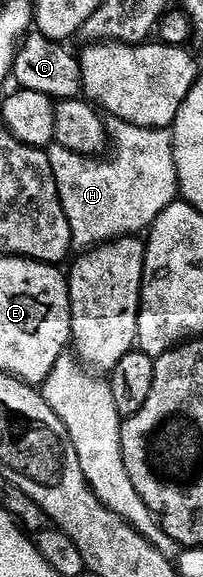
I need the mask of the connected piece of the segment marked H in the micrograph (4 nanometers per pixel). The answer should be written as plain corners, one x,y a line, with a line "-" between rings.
111,119
107,121
107,131
113,161
82,157
56,144
47,149
53,175
57,175
57,191
69,219
71,243
79,251
94,249
118,237
146,234
161,211
179,197
177,163
168,130
146,129

